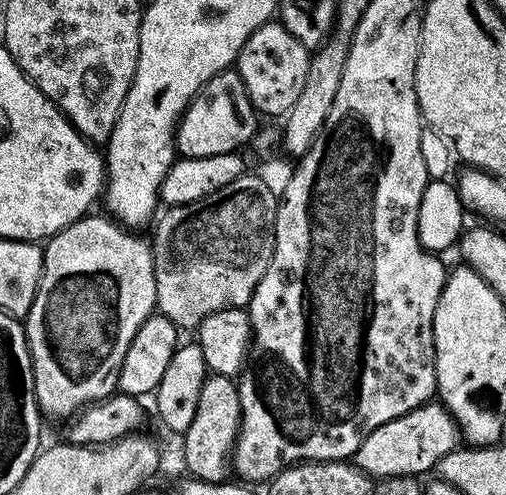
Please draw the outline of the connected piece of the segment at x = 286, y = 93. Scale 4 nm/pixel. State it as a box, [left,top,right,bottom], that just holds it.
[236,22,310,117]

